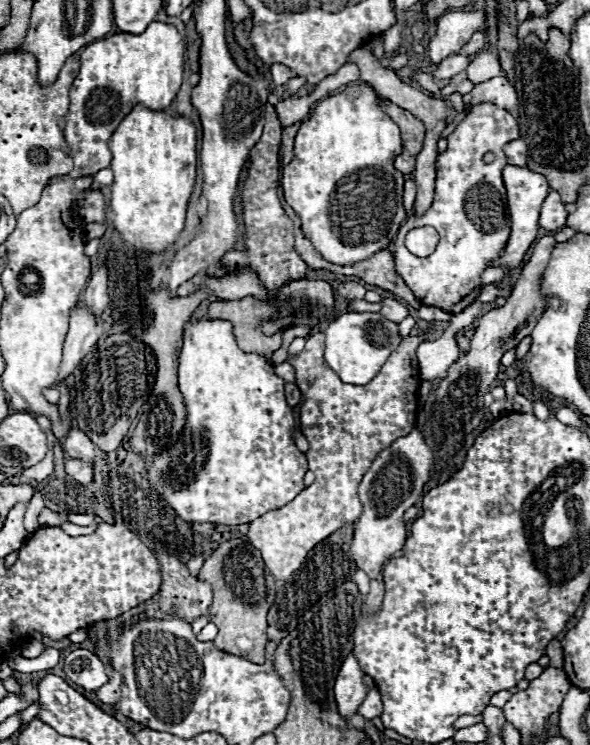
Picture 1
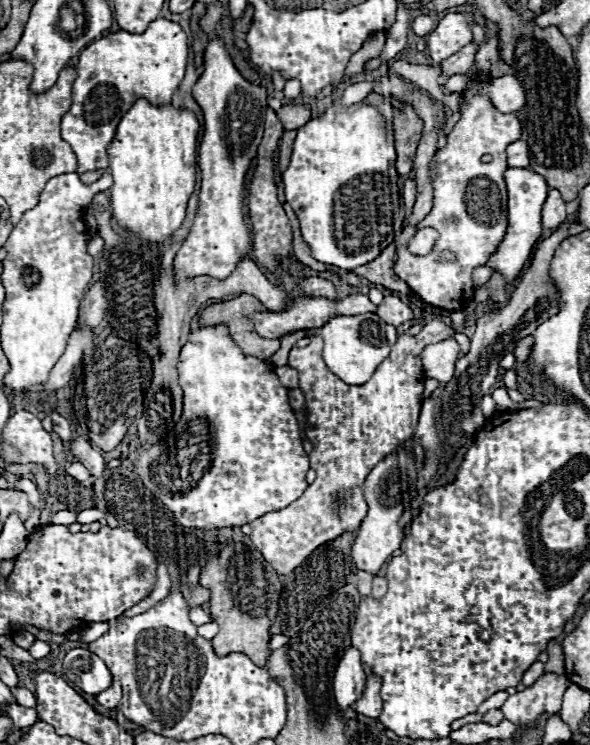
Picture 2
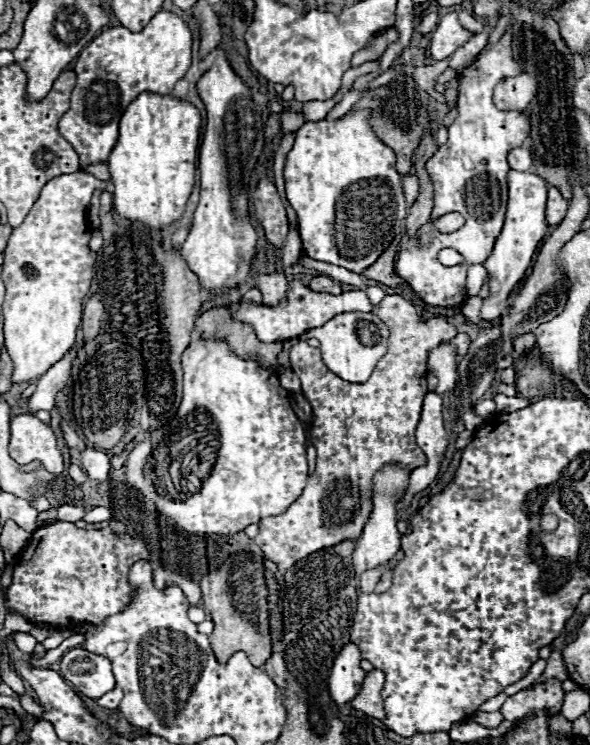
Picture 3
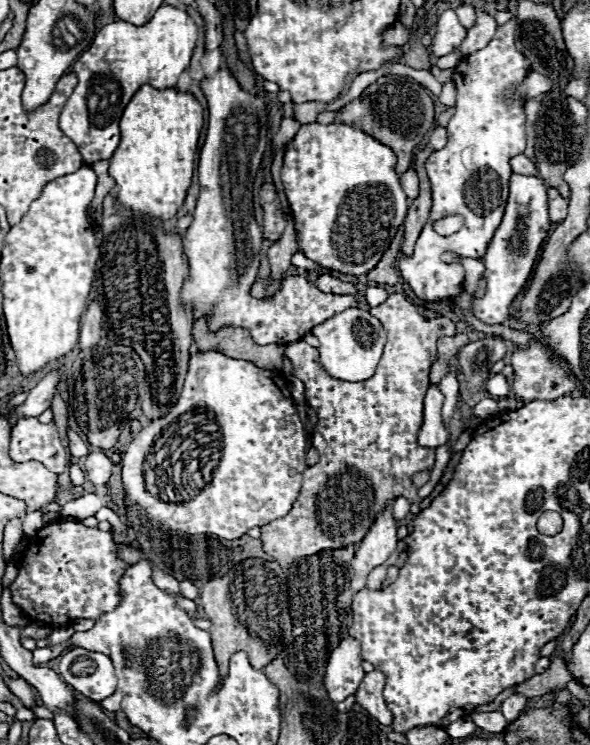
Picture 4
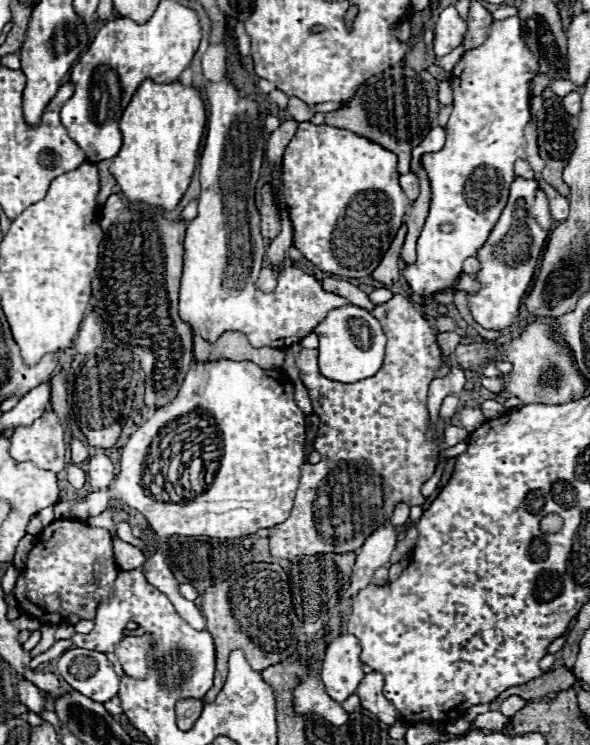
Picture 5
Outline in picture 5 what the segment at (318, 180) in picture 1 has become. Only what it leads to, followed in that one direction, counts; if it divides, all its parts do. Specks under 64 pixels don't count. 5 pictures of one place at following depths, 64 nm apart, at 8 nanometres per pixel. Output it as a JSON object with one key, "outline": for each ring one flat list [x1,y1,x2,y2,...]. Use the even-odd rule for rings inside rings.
{"outline":[[302,122,282,160,282,196,294,228,294,246,332,276,370,276,394,240,408,198,398,184,394,152,350,130]]}

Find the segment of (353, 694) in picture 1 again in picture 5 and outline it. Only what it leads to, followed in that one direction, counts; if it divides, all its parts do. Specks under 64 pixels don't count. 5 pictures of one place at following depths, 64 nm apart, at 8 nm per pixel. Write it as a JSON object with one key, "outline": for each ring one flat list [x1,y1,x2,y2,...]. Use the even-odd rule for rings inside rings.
{"outline":[[352,634,336,636,322,660,322,682,326,692,336,700,344,702,352,696,364,678,360,662,360,642]]}

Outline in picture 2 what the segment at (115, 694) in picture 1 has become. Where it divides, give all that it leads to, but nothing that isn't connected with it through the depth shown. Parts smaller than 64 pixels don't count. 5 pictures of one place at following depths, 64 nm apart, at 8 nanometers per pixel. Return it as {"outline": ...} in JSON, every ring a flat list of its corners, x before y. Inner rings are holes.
{"outline":[[114,678,112,686,110,686,108,690,104,690,102,694,96,696,96,700,98,700,102,706,106,706,106,708,116,708,118,702,120,702,120,698,122,698,122,690,120,690,120,682,118,682,116,678]]}

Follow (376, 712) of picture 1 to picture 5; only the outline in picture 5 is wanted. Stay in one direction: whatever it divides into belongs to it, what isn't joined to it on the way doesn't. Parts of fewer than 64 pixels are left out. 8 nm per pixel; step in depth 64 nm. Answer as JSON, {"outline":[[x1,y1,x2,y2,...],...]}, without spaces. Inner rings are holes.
{"outline":[[370,672,364,676,364,680,360,682,356,694,360,696,362,708,370,710,372,714,376,714,384,724,394,724,396,722,396,708,384,698,382,694,382,686,384,686,384,676,380,672]]}

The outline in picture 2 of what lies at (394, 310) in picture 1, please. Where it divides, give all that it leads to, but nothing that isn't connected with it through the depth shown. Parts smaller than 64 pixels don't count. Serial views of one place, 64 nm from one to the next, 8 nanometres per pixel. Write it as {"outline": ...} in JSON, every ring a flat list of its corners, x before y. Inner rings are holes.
{"outline":[[386,296,380,304,376,314,386,322,392,324,394,328,400,328,404,322,412,322,414,320,414,312,412,308,402,302,398,296]]}

